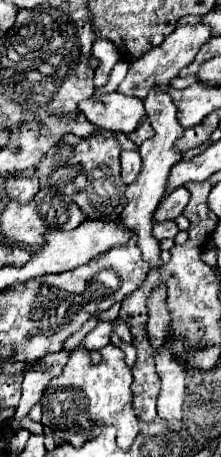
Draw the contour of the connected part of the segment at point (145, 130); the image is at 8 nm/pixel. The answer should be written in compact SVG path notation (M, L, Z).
M143 122L135 132L131 132L129 134L129 140L133 140L137 146L141 146L147 138L151 138L153 136L153 128L149 126L149 122Z

